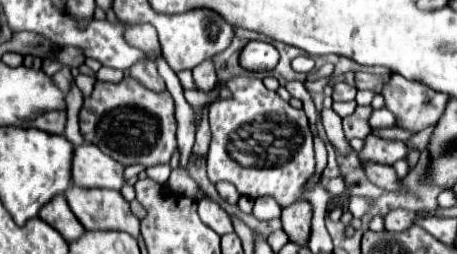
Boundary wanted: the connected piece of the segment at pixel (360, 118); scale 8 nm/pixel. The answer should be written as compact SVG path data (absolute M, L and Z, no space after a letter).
M358 105L352 115L348 115L348 117L342 119L346 139L352 139L352 137L364 139L364 137L372 131L372 127L370 127L370 123L368 123L372 111L374 111L374 109L372 109L370 105L366 105L366 107L360 107L360 105Z

